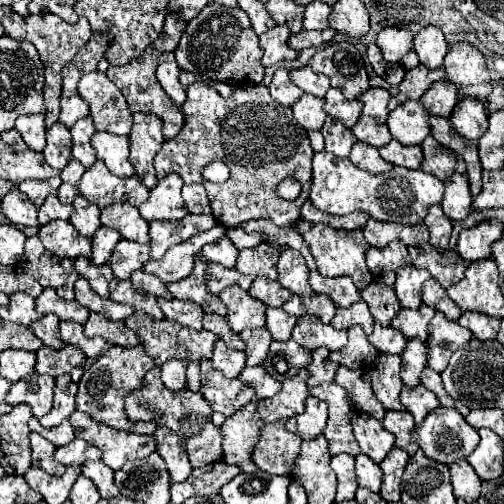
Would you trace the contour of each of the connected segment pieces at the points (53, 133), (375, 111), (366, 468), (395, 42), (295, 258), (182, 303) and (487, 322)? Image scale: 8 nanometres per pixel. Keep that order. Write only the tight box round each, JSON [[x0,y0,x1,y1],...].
[[44,122,70,170],[360,88,390,124],[356,454,382,492],[378,28,414,62],[278,250,312,296],[158,300,202,330],[458,312,500,340]]

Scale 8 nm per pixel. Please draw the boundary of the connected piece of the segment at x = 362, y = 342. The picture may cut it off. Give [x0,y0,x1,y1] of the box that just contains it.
[330,326,378,370]

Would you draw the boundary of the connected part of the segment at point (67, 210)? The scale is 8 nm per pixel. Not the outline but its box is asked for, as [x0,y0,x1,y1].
[38,196,74,226]

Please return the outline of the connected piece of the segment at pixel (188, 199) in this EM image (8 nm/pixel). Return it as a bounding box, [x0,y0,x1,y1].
[182,184,210,214]

